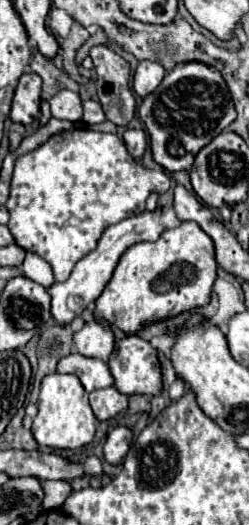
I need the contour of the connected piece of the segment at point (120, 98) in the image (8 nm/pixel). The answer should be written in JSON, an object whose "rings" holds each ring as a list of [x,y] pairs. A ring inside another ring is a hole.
{"rings":[[[101,44],[93,46],[89,56],[95,64],[97,94],[107,120],[127,126],[135,116],[135,98],[129,90],[129,64],[109,46]]]}

